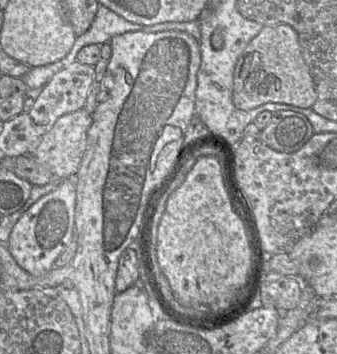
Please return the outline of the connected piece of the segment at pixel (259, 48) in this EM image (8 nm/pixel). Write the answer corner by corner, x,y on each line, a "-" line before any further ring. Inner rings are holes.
288,24
263,26
235,65
234,106
240,110
251,110
266,103
275,103
311,108
316,99
314,81
303,59
297,32

